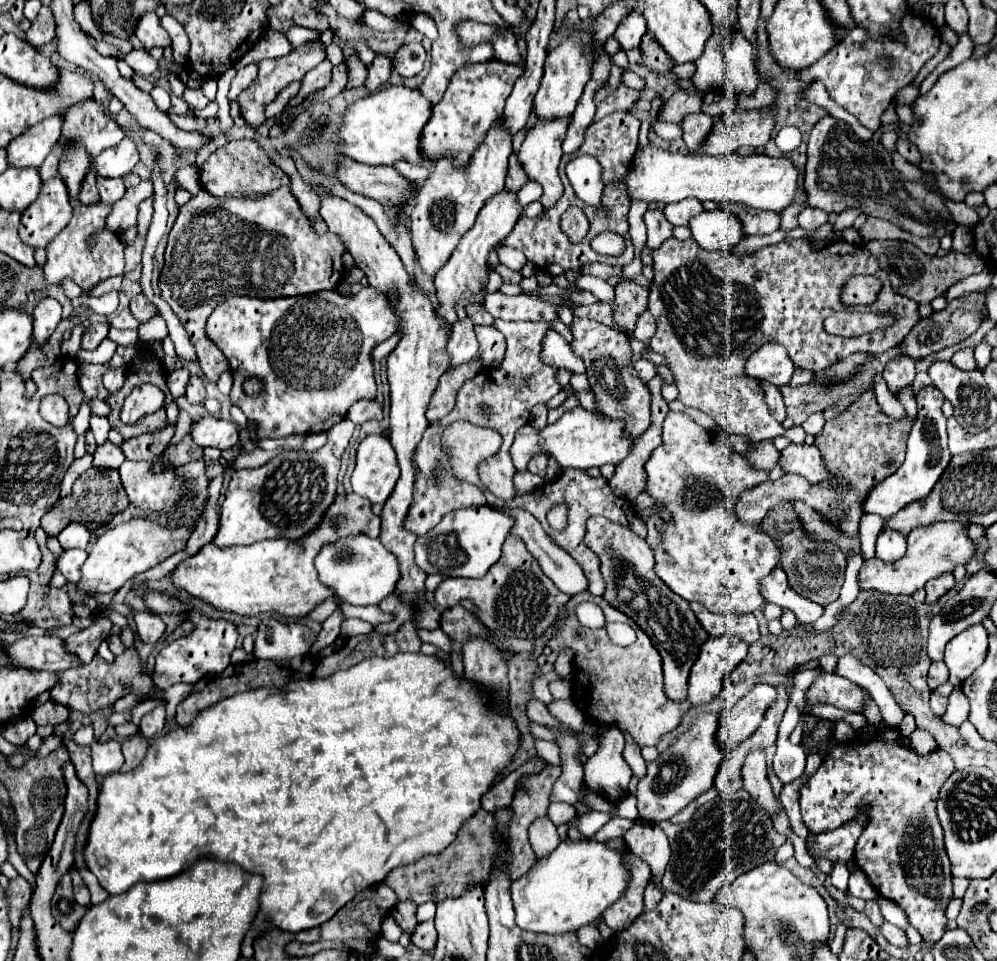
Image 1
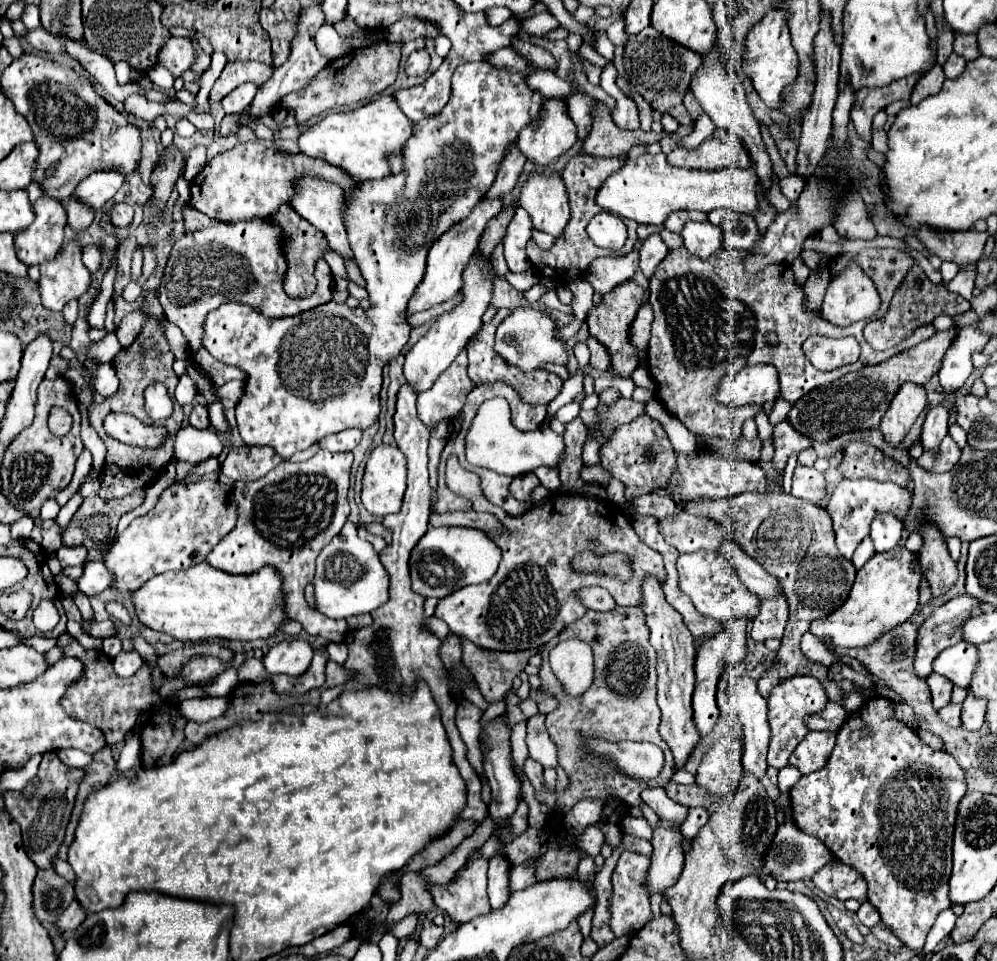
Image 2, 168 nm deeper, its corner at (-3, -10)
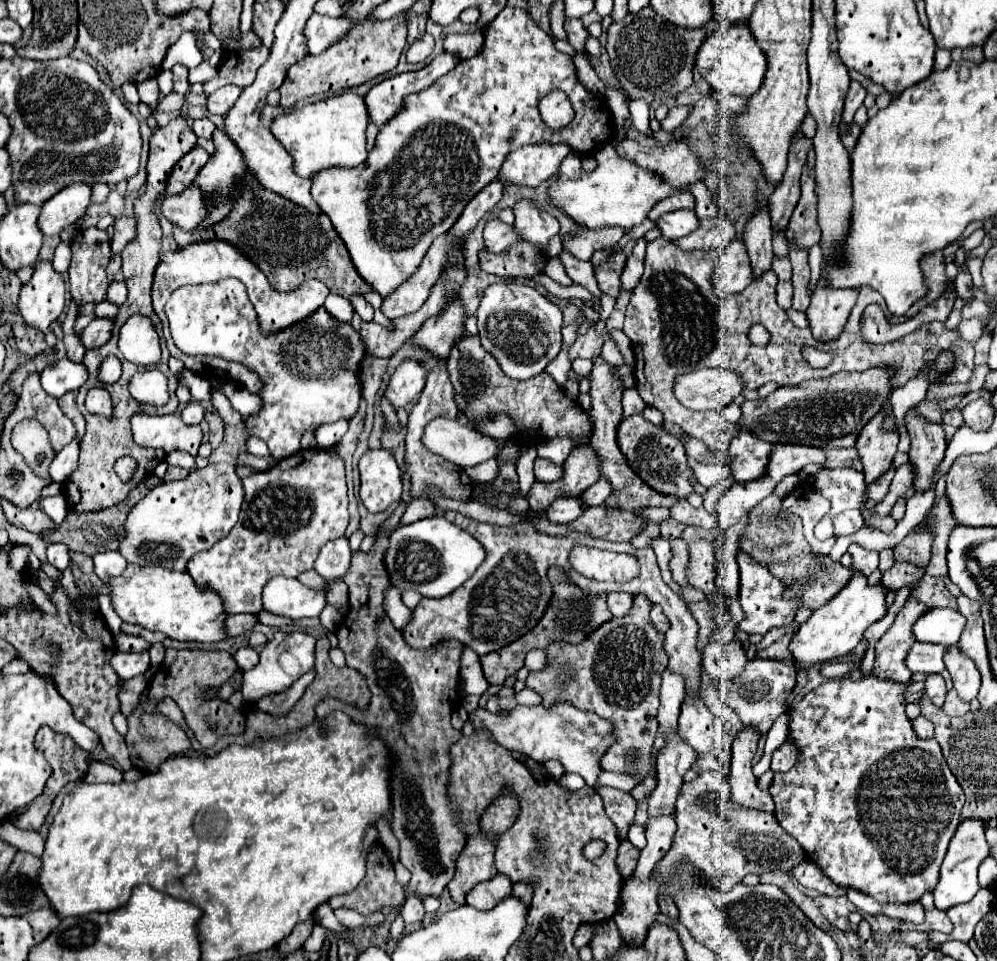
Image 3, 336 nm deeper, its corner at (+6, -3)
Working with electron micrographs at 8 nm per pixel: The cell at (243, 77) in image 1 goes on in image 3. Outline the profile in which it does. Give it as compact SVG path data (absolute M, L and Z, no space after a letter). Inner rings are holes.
M225 85L223 89L217 89L215 93L211 93L207 97L207 107L211 113L217 113L217 115L225 115L233 105L235 101L239 99L243 89L239 89L237 85Z

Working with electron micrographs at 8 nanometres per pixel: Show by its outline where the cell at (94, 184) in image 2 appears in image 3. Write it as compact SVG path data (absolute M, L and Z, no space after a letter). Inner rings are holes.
M67 185L47 203L43 203L43 211L39 217L39 229L45 235L59 235L61 229L79 221L89 203L91 203L91 185Z

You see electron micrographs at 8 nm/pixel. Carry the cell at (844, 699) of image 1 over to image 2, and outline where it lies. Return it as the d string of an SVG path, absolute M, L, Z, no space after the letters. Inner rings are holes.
M790 676L782 682L778 682L766 700L768 704L768 724L770 724L770 744L768 744L768 766L780 770L784 764L788 764L788 756L796 748L800 740L808 734L808 728L804 724L804 716L814 714L822 710L828 702L828 696L822 688L822 684L814 676Z

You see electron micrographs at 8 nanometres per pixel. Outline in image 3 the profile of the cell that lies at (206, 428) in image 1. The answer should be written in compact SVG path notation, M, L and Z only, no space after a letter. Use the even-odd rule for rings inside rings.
M137 413L131 419L133 439L141 447L161 447L165 453L175 449L187 451L193 457L203 439L199 425L185 425L177 415L145 415Z

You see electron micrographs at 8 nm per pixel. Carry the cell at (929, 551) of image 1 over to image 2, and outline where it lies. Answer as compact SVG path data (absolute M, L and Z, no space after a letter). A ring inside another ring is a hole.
M894 548L890 552L874 554L860 570L850 590L848 600L828 614L826 618L814 620L810 632L824 642L824 638L834 648L866 648L874 644L880 636L906 622L918 606L918 584L922 578L920 570L912 570L910 562L916 556L906 548Z

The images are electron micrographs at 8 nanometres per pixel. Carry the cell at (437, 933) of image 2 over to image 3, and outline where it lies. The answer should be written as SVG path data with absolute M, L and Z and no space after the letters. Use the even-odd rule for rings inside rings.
M409 893L409 895L407 895L405 905L401 907L401 917L405 919L405 923L407 923L407 925L413 925L413 927L421 925L421 923L423 923L423 917L425 917L423 901L421 901L417 895Z

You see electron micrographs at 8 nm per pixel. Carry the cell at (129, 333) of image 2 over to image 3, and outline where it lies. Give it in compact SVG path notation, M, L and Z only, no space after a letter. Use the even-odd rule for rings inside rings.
M93 319L81 333L81 341L87 349L97 349L105 345L113 335L113 319Z

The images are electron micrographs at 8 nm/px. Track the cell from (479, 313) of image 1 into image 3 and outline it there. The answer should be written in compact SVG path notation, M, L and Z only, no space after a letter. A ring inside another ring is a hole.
M497 283L485 289L477 311L479 339L487 353L491 353L501 369L517 381L531 379L545 371L545 367L561 353L563 347L563 315L557 305L545 299L535 287L517 283Z

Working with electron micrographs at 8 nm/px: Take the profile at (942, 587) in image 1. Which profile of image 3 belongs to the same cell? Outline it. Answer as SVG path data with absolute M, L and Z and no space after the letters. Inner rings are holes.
M907 411L905 421L907 421L909 437L911 437L909 459L915 469L913 491L923 493L931 489L933 473L945 457L945 449L947 449L945 433L939 425L927 423L923 417L919 417L913 411Z

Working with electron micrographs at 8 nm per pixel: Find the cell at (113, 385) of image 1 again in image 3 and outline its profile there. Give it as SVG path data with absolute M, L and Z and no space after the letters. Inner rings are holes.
M57 359L53 365L49 365L43 373L41 373L41 385L43 389L53 395L53 397L61 397L67 391L77 391L81 389L81 385L85 385L89 379L89 371L83 363L75 363L71 359Z

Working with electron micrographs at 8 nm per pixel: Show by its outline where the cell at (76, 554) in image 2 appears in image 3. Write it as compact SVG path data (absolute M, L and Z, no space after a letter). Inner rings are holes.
M51 543L47 545L47 559L53 567L63 571L69 565L69 549L63 543Z

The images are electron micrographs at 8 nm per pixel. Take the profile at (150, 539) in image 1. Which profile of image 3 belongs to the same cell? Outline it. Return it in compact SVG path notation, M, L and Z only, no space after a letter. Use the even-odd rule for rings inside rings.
M233 463L207 465L203 469L195 469L187 479L165 481L155 489L149 489L147 495L129 511L119 553L127 563L185 571L195 553L213 547L233 529L241 503L243 487Z

